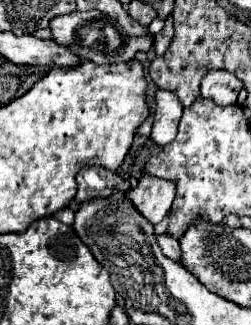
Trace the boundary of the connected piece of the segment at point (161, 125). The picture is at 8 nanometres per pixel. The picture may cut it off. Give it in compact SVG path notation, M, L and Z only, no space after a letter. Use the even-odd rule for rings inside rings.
M157 90L155 92L155 122L153 122L153 132L151 140L157 142L159 146L169 144L175 134L177 134L177 124L183 114L183 106L179 98L169 92L169 90Z

